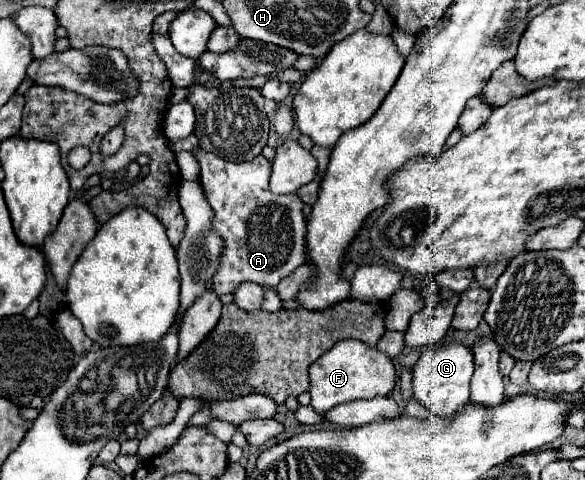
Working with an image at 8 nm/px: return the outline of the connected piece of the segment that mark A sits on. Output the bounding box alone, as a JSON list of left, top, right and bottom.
[192,148,306,296]

